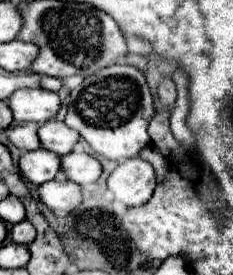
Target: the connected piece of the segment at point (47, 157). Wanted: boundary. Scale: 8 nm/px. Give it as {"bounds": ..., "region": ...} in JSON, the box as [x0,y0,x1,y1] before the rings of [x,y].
{"bounds":[20,148,60,186],"region":[[[44,148],[24,152],[20,158],[20,170],[32,184],[40,186],[60,172],[60,156]]]}

